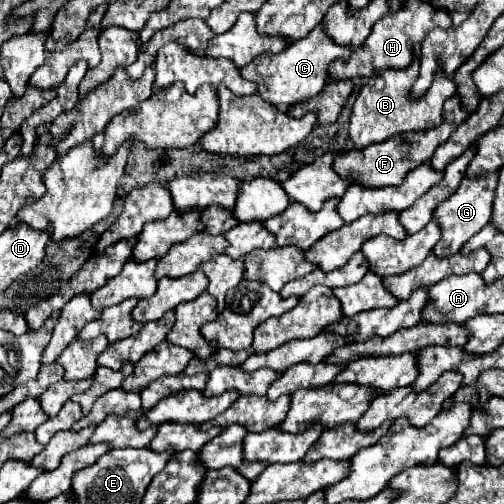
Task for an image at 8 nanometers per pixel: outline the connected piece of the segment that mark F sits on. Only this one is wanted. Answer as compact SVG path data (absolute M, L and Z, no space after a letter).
M453 96L447 106L445 106L445 120L441 126L431 128L427 132L407 132L407 136L391 136L391 140L385 140L383 144L373 144L363 148L363 152L359 150L349 150L341 156L335 158L335 172L341 178L347 178L355 184L361 186L369 186L369 188L381 188L381 186L399 186L405 178L407 172L415 170L419 164L425 164L431 160L431 152L435 152L435 148L443 142L449 140L449 134L453 132L453 128L457 128L457 124L461 124L469 112L463 108L463 104L459 104L459 96Z

